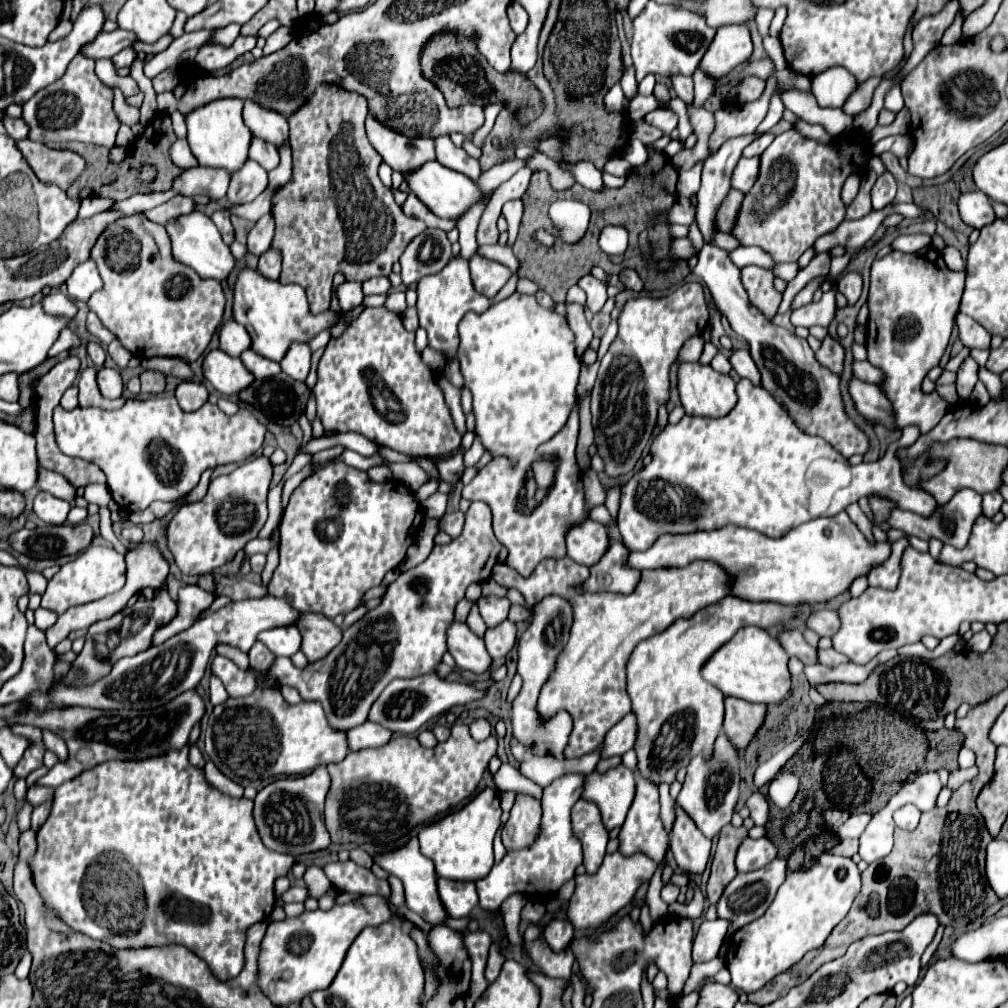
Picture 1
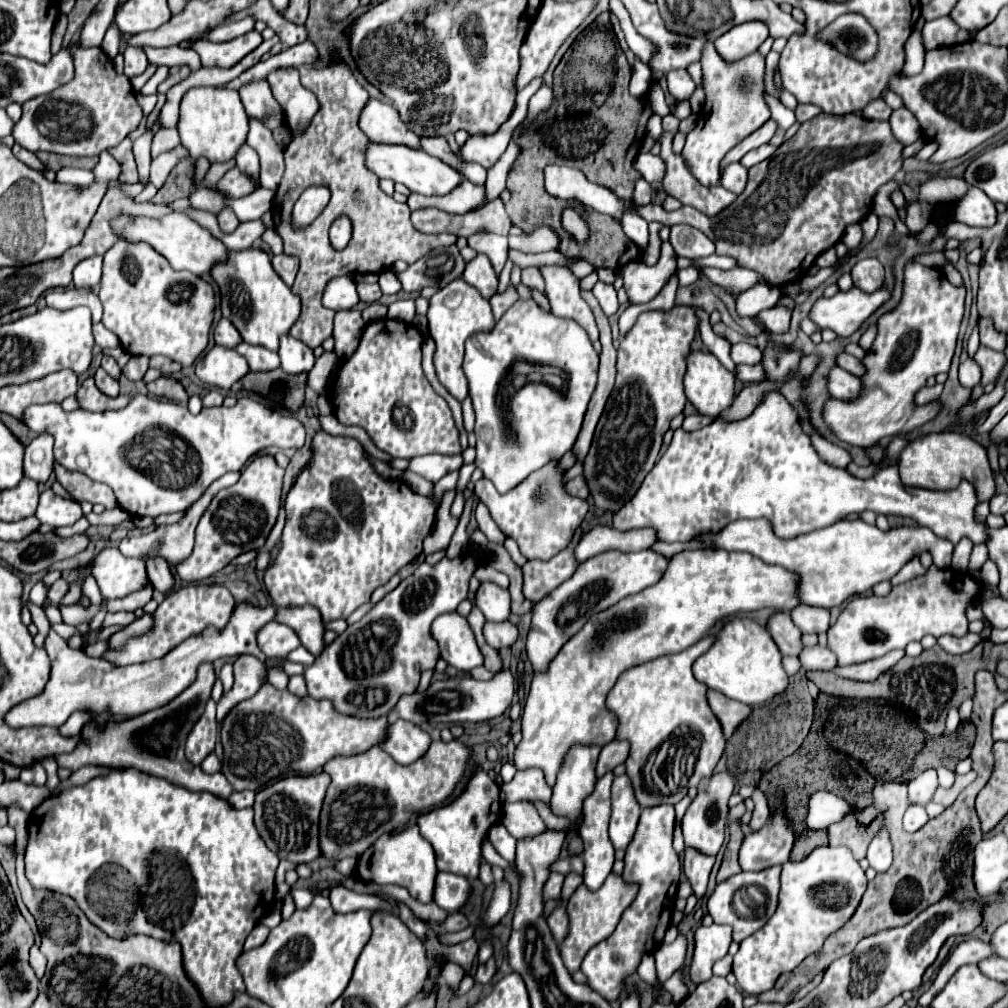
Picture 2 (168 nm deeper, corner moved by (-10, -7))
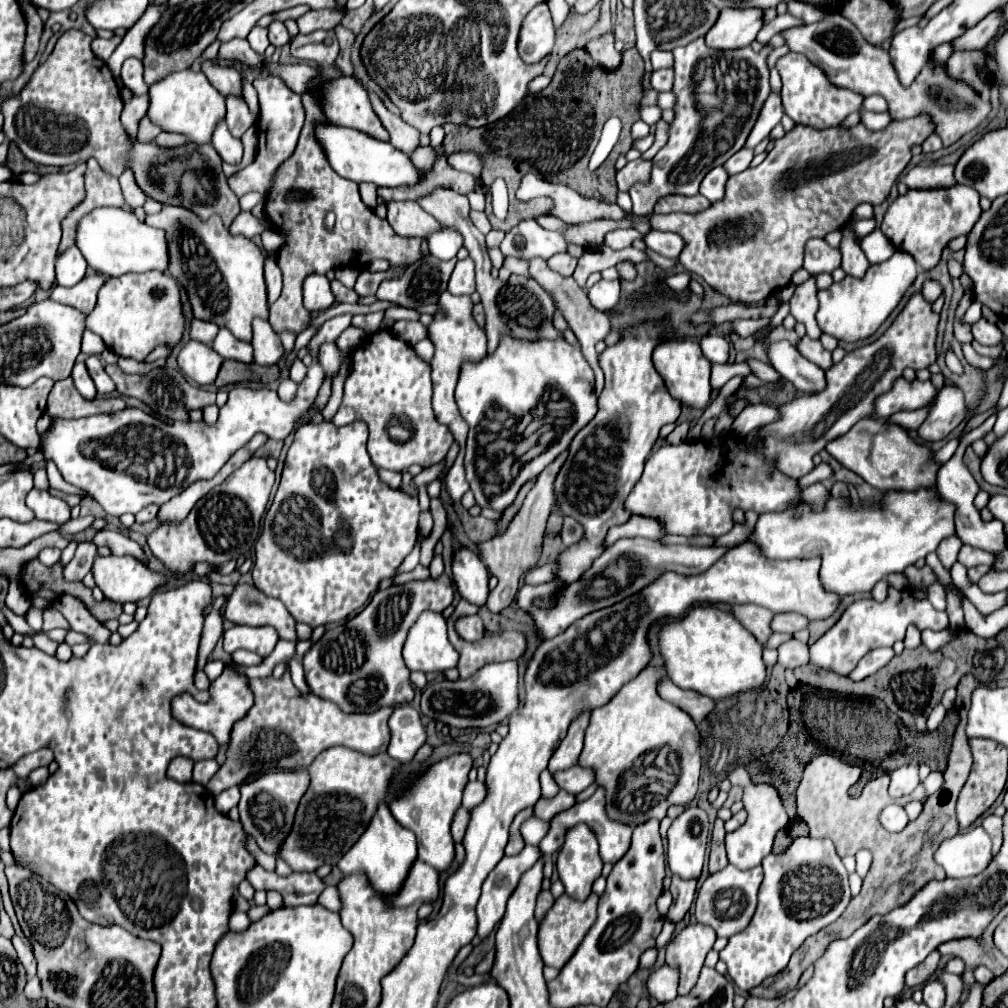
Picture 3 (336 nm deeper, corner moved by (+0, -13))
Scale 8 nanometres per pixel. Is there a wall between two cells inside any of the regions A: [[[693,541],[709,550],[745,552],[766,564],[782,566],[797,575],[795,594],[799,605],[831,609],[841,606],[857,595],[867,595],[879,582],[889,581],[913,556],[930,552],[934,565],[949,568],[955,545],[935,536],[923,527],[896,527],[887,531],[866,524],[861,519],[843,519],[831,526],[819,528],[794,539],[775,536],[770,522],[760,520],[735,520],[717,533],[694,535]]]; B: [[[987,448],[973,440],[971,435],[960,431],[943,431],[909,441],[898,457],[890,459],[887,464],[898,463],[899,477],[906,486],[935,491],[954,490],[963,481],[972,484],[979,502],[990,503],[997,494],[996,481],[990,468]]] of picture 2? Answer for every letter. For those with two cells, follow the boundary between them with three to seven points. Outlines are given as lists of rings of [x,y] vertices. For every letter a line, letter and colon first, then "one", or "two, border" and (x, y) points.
A: one
B: one

